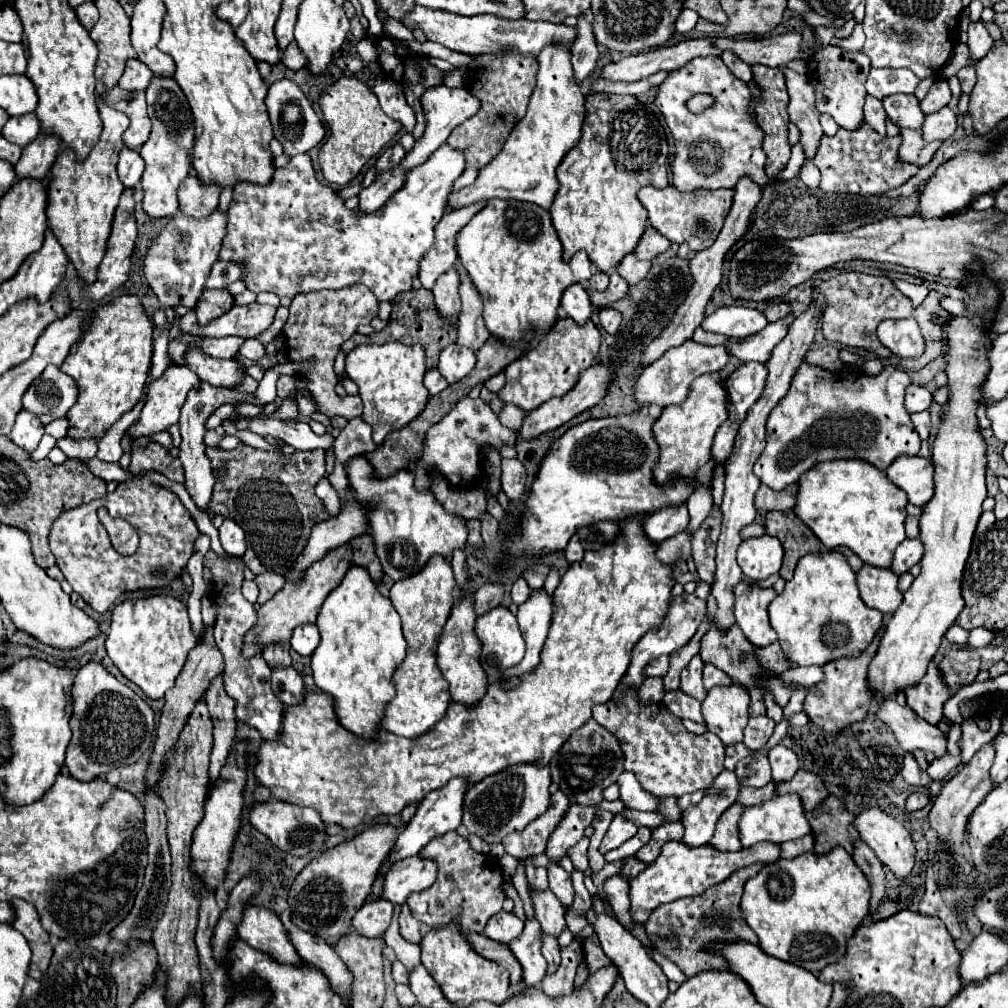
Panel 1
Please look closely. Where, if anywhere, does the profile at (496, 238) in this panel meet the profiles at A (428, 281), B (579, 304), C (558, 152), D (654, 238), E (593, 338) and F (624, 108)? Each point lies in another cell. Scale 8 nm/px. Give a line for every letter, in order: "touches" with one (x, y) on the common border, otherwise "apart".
A: touches (463, 227)
B: touches (566, 287)
C: touches (519, 200)
D: apart
E: touches (543, 334)
F: touches (562, 247)

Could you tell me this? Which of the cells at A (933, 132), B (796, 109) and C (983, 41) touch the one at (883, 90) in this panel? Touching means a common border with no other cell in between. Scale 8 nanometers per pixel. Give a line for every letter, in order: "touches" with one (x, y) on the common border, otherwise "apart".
A: apart
B: apart
C: apart

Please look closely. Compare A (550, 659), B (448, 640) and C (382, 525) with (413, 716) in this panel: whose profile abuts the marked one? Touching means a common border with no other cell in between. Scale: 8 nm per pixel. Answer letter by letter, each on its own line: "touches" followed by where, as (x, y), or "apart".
A: touches (422, 733)
B: touches (436, 653)
C: touches (424, 565)

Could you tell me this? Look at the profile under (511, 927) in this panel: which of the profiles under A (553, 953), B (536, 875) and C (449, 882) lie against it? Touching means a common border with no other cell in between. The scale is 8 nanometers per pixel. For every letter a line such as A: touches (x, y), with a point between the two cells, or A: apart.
A: apart
B: apart
C: touches (490, 919)

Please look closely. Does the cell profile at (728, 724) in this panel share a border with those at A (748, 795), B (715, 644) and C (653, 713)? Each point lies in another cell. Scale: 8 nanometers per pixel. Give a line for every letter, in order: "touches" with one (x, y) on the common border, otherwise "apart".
A: apart
B: touches (748, 694)
C: touches (717, 737)

